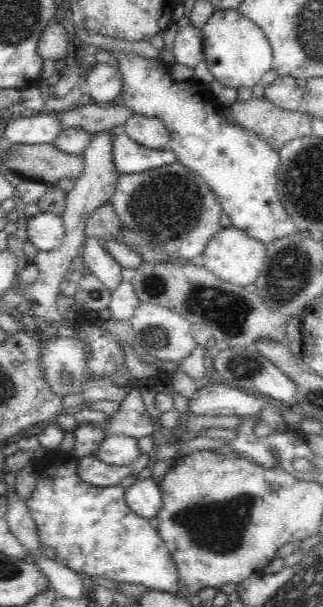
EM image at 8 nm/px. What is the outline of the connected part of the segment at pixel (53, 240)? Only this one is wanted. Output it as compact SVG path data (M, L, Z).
M42 212L22 221L22 223L25 224L22 232L29 236L29 241L34 244L38 251L59 249L63 239L65 239L65 225L59 215Z

